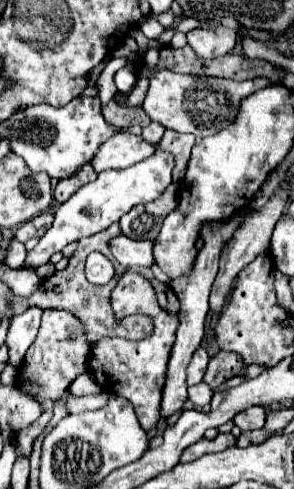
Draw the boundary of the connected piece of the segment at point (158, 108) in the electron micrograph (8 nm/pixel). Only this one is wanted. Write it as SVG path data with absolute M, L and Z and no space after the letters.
M162 69L150 79L150 89L142 103L142 109L146 109L146 115L152 121L164 125L166 129L172 129L178 133L192 133L196 137L208 137L220 131L222 127L226 127L230 121L234 121L240 107L240 99L270 85L272 81L262 77L238 83L232 79L174 75L172 71Z

